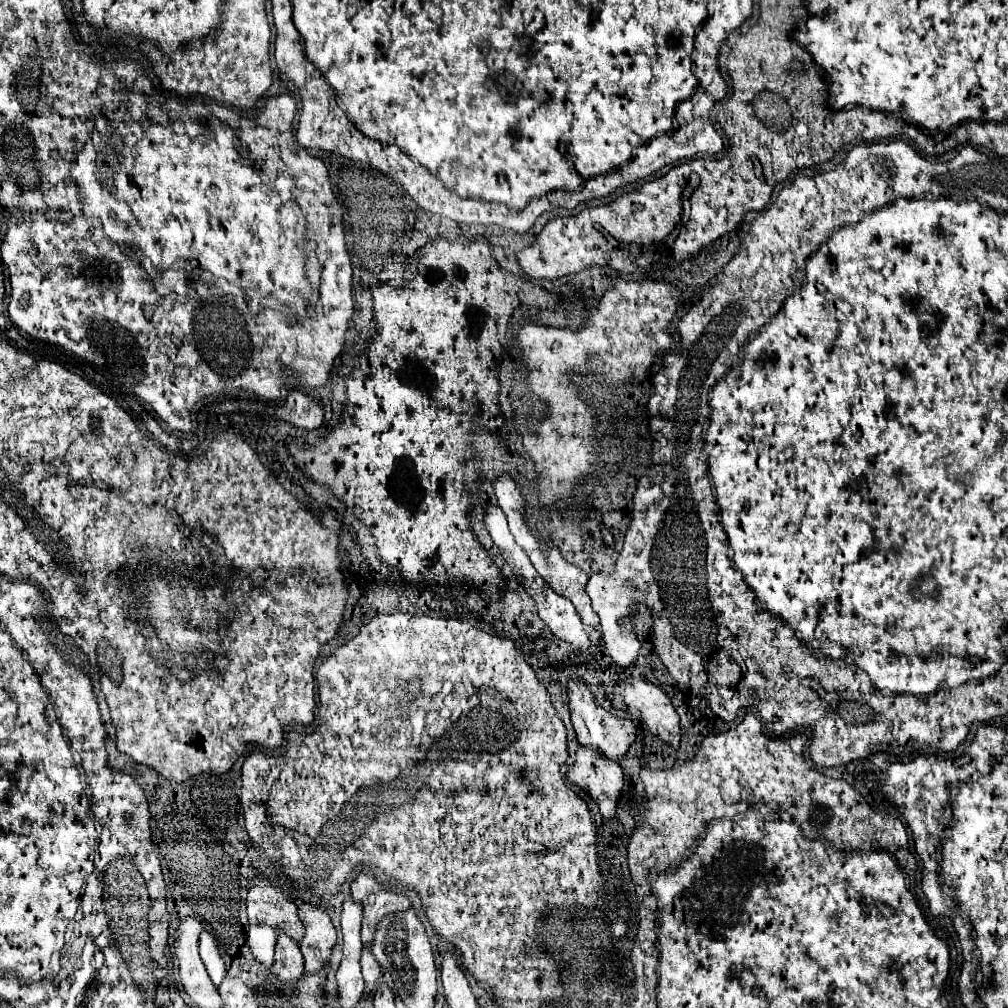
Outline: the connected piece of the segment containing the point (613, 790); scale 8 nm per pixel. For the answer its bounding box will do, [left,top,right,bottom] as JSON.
[566,747,625,819]

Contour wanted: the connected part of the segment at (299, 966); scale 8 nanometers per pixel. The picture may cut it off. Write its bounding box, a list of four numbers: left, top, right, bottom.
[273,935,303,983]

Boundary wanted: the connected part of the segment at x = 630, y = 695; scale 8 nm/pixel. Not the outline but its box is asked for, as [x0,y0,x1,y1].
[611,679,681,749]

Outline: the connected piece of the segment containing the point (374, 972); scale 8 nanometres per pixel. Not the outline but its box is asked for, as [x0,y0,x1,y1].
[361,951,381,999]

